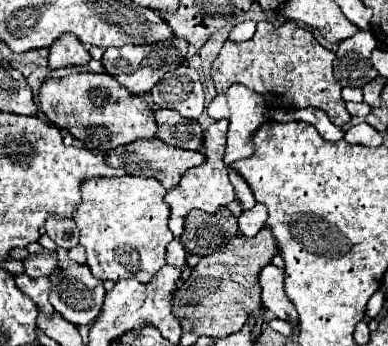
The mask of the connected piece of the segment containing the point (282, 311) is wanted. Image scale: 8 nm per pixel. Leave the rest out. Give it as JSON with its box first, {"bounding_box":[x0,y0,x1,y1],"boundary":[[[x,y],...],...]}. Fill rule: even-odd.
{"bounding_box":[259,264,297,326],"boundary":[[[269,264],[261,270],[259,282],[263,288],[263,306],[271,310],[277,318],[297,326],[297,310],[293,302],[287,298],[287,294],[283,292],[283,270]]]}

